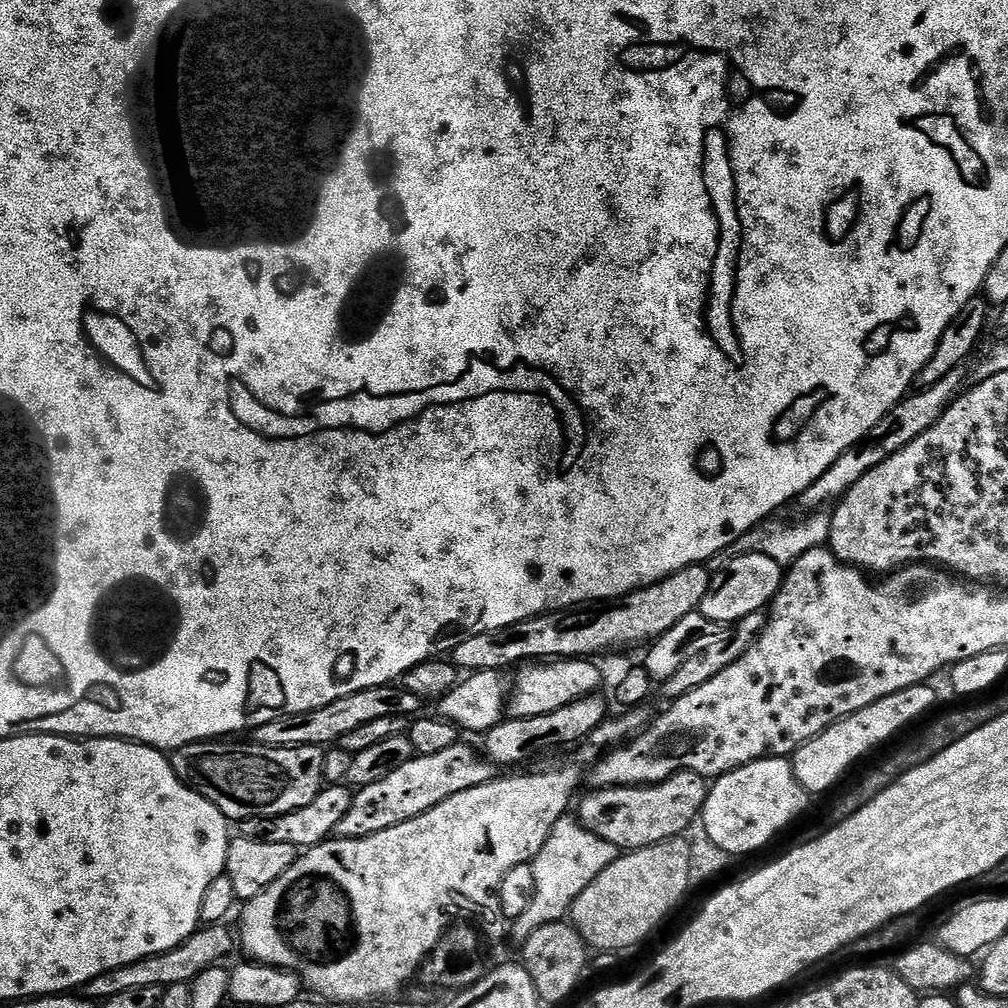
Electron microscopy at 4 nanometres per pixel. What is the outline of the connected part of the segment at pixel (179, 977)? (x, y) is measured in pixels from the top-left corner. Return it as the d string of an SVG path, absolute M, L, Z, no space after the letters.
M224 924L204 926L190 938L186 938L186 942L174 946L174 950L139 960L130 966L122 966L118 970L110 970L85 984L82 992L93 1002L103 1002L114 994L122 994L126 990L138 990L142 986L158 986L165 989L175 984L191 984L194 978L198 978L198 974L202 974L202 970L217 967L232 951L237 951L237 948L238 940L233 929L231 932Z

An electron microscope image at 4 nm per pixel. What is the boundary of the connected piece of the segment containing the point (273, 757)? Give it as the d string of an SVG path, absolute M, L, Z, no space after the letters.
M201 742L187 744L171 753L172 769L182 783L202 794L229 821L239 822L255 816L281 816L302 806L310 806L325 788L324 748L298 746L271 748L265 744Z

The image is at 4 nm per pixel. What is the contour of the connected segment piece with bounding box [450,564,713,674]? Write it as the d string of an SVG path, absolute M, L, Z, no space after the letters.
M691 564L656 584L645 584L625 596L615 600L597 600L590 604L578 604L575 608L561 608L558 612L546 612L542 616L526 618L522 622L514 622L514 626L502 626L502 630L486 630L471 633L456 649L450 653L450 659L457 668L465 673L481 672L482 670L512 670L525 662L551 662L565 658L600 658L603 652L616 652L619 648L632 648L635 644L647 645L657 640L670 626L678 626L686 614L697 611L706 598L706 590L710 590L713 578L711 571L707 572L704 564Z

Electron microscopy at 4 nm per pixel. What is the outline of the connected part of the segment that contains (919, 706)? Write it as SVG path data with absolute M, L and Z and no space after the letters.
M927 683L915 684L901 692L890 694L854 714L845 720L832 724L822 734L803 744L791 757L792 769L805 792L828 792L867 752L875 750L879 744L884 744L895 732L903 730L907 724L912 724L923 712L932 708L936 700L936 692Z

